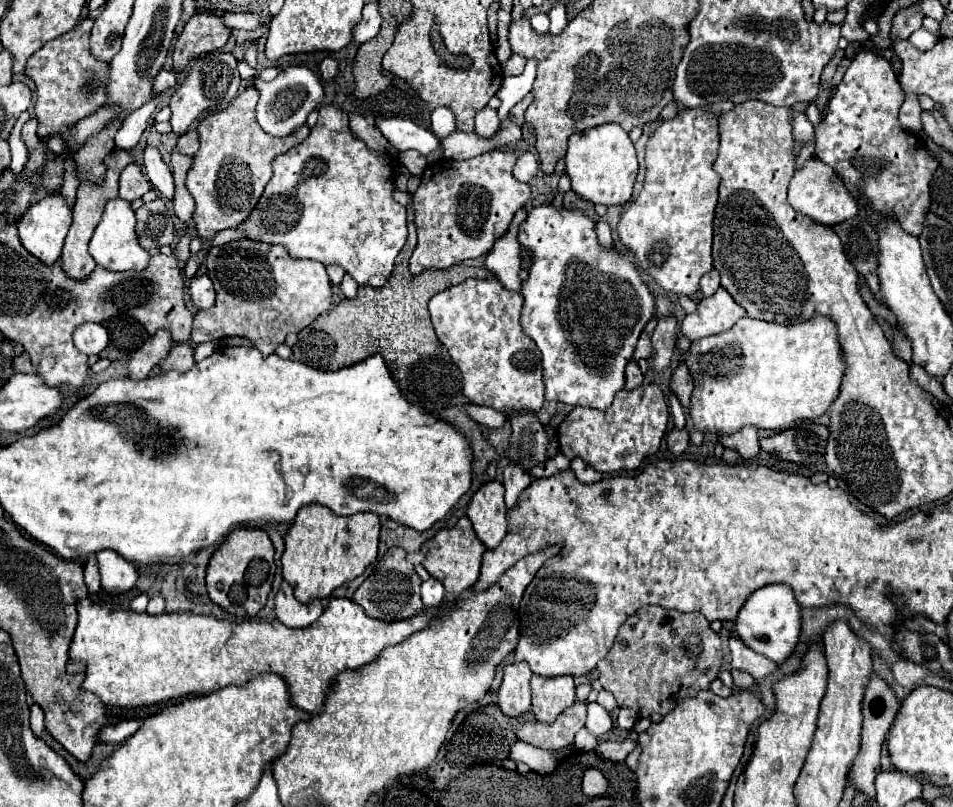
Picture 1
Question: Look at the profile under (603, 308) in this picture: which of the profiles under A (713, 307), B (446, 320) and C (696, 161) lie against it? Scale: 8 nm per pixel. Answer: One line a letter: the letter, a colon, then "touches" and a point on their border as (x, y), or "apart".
A: apart
B: touches (534, 343)
C: touches (632, 259)

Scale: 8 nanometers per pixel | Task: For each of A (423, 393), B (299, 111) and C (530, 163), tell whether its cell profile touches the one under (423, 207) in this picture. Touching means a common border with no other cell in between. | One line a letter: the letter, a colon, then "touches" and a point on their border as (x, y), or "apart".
A: touches (414, 249)
B: apart
C: touches (512, 172)

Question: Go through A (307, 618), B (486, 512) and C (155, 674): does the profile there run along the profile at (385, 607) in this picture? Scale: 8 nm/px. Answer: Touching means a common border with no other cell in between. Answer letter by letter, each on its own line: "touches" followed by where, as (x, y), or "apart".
A: apart
B: apart
C: touches (382, 620)

